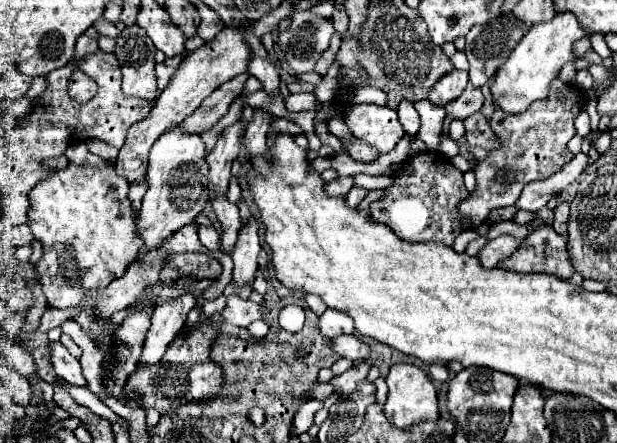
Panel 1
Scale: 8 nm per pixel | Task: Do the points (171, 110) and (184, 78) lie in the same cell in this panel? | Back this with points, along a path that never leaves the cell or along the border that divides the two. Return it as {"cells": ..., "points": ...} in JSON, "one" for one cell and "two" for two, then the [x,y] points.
{"cells":"one","points":[[166,108]]}

